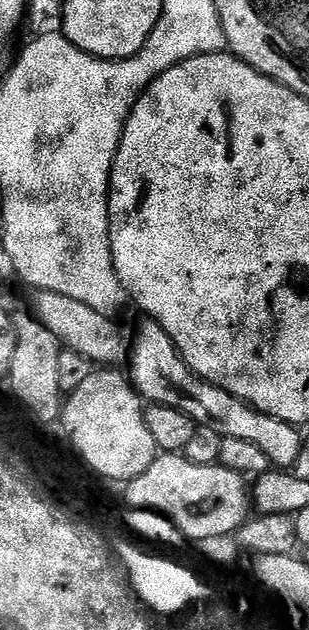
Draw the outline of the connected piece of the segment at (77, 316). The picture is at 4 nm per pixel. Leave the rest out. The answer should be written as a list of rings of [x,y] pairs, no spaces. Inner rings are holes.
[[[39,292],[36,295],[33,315],[39,320],[49,334],[53,334],[66,351],[76,352],[91,360],[95,366],[119,366],[129,356],[129,340],[123,337],[123,332],[114,323],[112,317],[97,314],[95,310],[89,310],[87,306],[79,302],[73,302],[71,298],[65,298],[63,294],[52,292]]]

